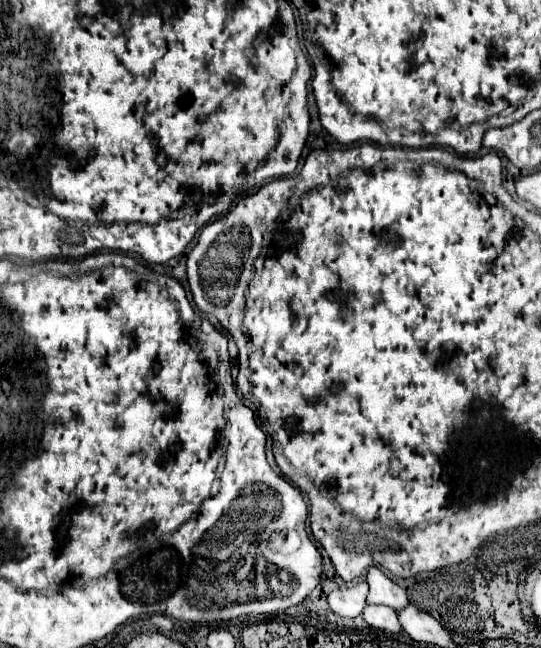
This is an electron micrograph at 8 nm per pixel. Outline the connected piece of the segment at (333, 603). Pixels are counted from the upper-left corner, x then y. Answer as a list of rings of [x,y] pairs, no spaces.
[[[356,583],[348,587],[338,587],[328,595],[330,609],[346,619],[360,617],[364,607],[366,607],[366,595],[368,595],[368,585],[366,583]]]

